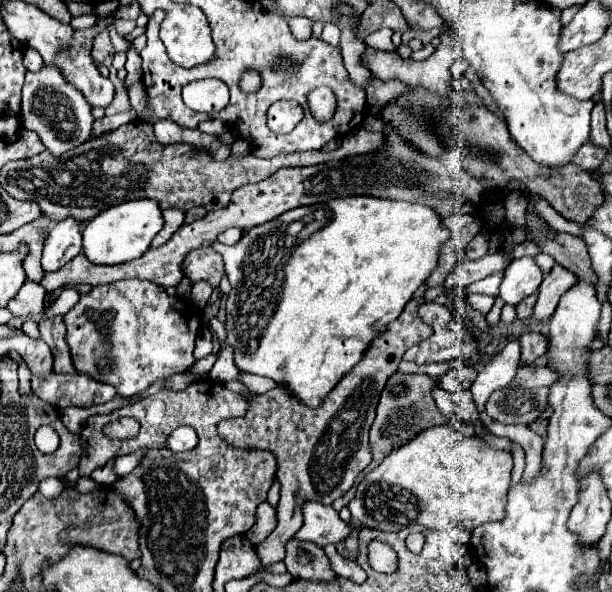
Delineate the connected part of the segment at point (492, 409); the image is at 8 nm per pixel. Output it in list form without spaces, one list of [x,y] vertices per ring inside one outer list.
[[[519,367],[517,375],[513,377],[513,381],[505,389],[499,389],[499,391],[495,391],[489,397],[489,401],[485,405],[485,411],[495,421],[501,421],[501,423],[525,423],[525,425],[529,425],[535,419],[539,419],[541,413],[547,409],[549,389],[551,389],[551,385],[557,379],[559,379],[557,373],[549,371],[549,367],[543,367],[543,369],[537,369],[537,367]]]

